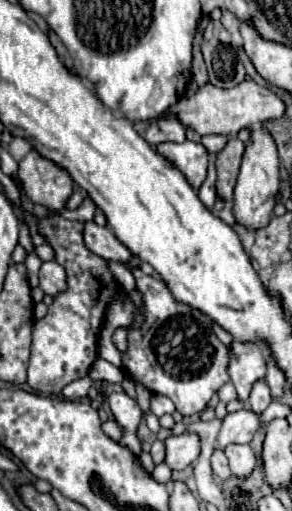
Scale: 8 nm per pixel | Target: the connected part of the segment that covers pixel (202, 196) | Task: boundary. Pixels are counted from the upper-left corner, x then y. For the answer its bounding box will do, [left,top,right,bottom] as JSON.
[199,154,217,210]

